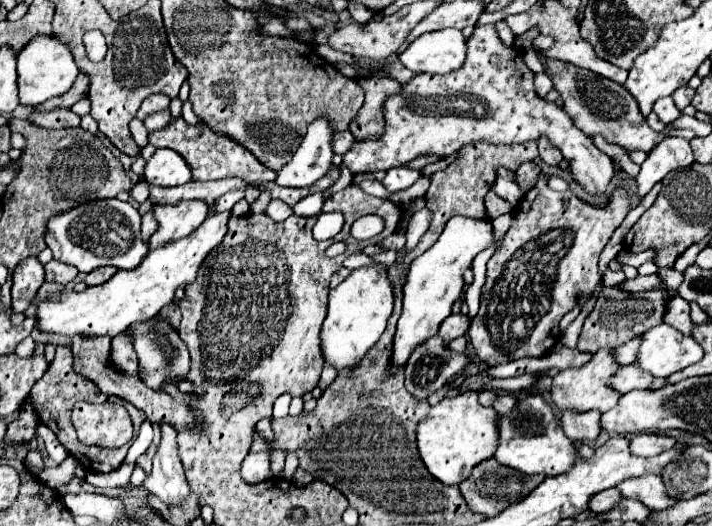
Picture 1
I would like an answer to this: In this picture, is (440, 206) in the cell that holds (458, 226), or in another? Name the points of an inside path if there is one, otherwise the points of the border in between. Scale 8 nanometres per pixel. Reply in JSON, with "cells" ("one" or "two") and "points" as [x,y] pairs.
{"cells":"two","points":[[414,259],[422,255],[430,246],[437,242],[445,225],[455,215],[462,215],[473,219],[487,218]]}

